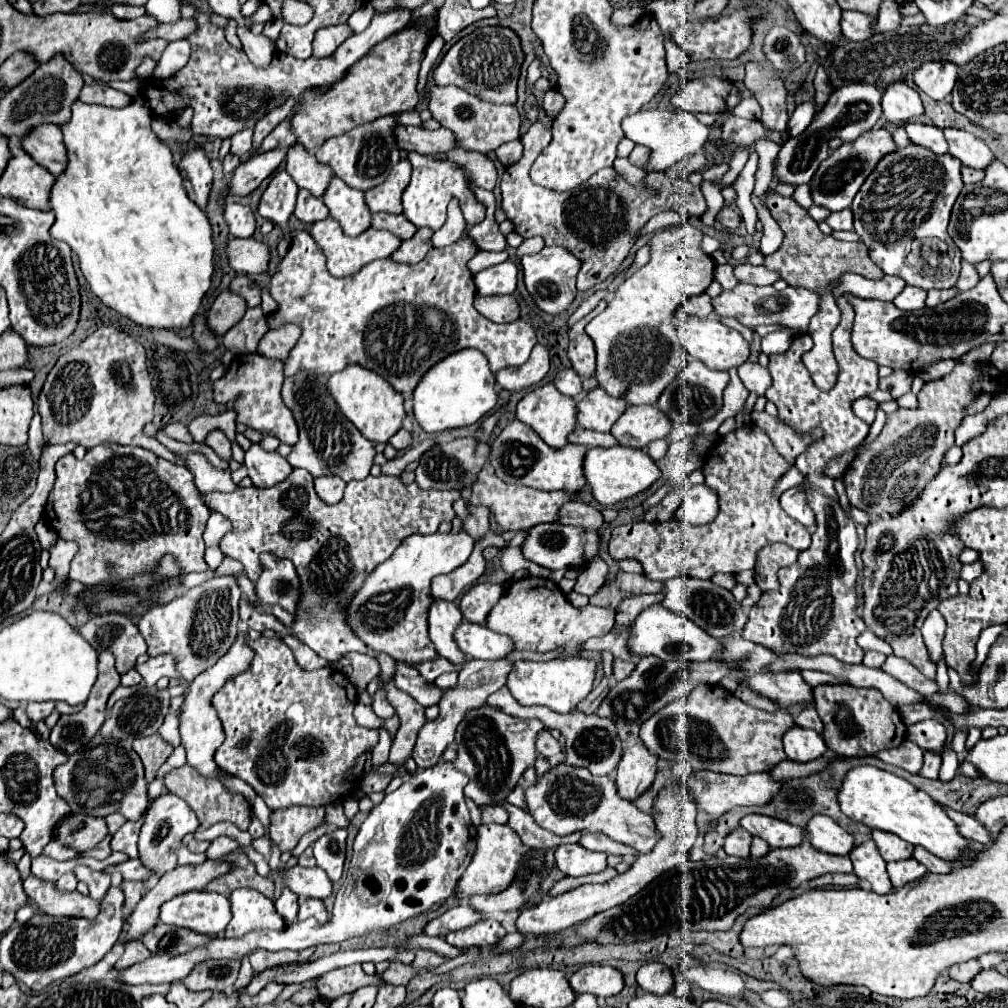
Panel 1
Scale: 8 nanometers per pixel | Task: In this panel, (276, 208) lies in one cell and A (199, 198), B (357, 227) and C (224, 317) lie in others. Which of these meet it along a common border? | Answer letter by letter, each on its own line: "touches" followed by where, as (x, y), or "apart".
A: apart
B: apart
C: apart

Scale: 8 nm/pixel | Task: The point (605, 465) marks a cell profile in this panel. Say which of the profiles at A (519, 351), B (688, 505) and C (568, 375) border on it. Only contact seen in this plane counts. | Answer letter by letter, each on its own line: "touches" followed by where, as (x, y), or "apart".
A: apart
B: apart
C: apart

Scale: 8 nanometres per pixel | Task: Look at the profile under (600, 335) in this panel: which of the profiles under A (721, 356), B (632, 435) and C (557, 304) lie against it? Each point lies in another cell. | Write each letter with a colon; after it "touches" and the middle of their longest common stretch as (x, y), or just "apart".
A: touches (685, 349)
B: touches (641, 404)
C: apart

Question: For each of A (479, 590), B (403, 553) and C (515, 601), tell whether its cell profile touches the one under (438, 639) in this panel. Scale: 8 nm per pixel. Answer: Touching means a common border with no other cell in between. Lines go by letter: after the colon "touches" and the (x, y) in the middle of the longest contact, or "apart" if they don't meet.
A: touches (460, 612)
B: touches (427, 629)
C: apart

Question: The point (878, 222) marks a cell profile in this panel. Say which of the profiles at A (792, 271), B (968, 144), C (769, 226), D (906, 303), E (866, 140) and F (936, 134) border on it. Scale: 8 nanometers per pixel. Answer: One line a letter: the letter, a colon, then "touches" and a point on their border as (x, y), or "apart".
A: touches (871, 259)
B: touches (955, 157)
C: apart
D: touches (917, 286)
E: touches (869, 173)
F: touches (929, 149)

